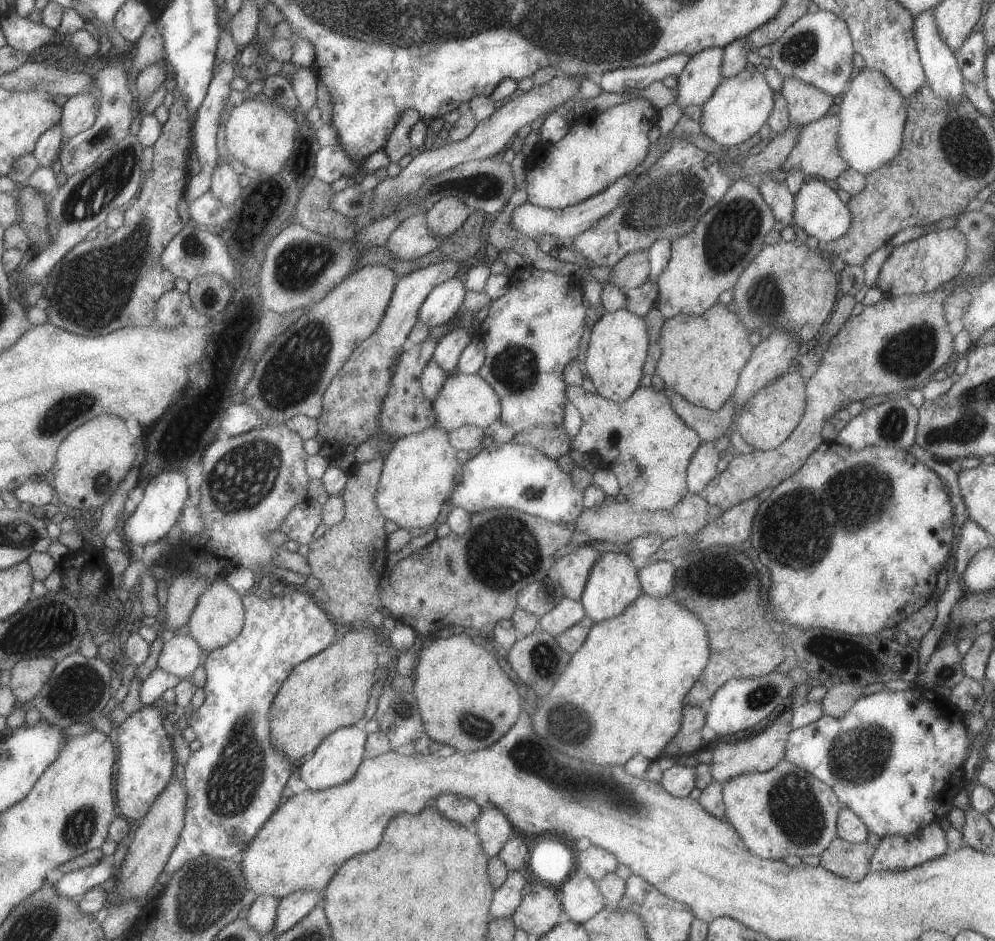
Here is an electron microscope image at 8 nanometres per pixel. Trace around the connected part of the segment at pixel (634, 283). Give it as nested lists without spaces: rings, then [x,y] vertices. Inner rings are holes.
[[[639,249],[636,251],[629,251],[629,254],[626,254],[625,256],[622,256],[611,268],[610,273],[608,276],[608,284],[601,284],[603,285],[613,285],[620,288],[635,288],[638,286],[641,286],[647,280],[648,274],[649,274],[650,268],[648,265],[648,250],[647,249]]]

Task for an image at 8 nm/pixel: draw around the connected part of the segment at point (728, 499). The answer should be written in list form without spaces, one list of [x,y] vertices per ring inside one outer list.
[[[949,288],[935,289],[925,294],[883,297],[873,305],[863,307],[857,315],[849,315],[841,328],[828,340],[826,351],[816,373],[805,381],[806,405],[803,416],[793,432],[774,449],[762,451],[754,449],[747,454],[734,452],[733,458],[720,474],[715,475],[701,492],[701,496],[711,507],[726,511],[732,506],[751,497],[756,497],[765,488],[775,488],[785,478],[796,473],[805,459],[821,444],[821,427],[839,408],[846,408],[851,402],[862,401],[866,396],[896,396],[900,390],[921,387],[949,360],[953,350],[953,336],[947,327],[944,315],[944,301],[953,294]]]

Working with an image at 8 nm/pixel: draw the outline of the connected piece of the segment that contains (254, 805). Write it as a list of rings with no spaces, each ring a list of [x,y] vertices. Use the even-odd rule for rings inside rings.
[[[305,589],[275,598],[263,599],[247,592],[241,597],[244,608],[242,629],[229,644],[208,652],[203,662],[205,698],[196,710],[186,712],[186,724],[193,730],[200,746],[184,764],[184,825],[164,866],[168,874],[201,855],[211,859],[229,859],[238,864],[246,842],[253,838],[265,819],[280,805],[281,790],[293,765],[285,754],[271,744],[269,709],[290,670],[331,645],[335,636],[335,625]],[[232,831],[240,835],[240,843],[232,839]]]

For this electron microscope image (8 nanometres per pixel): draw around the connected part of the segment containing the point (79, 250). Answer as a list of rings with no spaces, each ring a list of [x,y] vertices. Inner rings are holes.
[[[177,87],[171,90],[174,101],[173,104],[168,106],[168,117],[165,123],[162,124],[160,128],[159,138],[152,144],[153,156],[152,156],[152,167],[148,173],[143,174],[142,183],[140,184],[140,189],[138,194],[133,198],[133,200],[124,208],[125,217],[121,226],[118,226],[111,235],[107,235],[103,239],[96,237],[95,239],[85,239],[77,243],[71,248],[63,257],[57,261],[51,268],[46,280],[46,287],[43,288],[42,294],[45,299],[47,299],[46,315],[48,317],[48,322],[57,328],[67,330],[76,335],[81,335],[84,337],[102,337],[110,332],[117,329],[122,329],[125,327],[144,327],[147,325],[153,325],[155,320],[155,305],[157,299],[165,294],[168,290],[174,288],[174,276],[164,269],[164,266],[160,263],[160,256],[165,248],[165,245],[175,236],[181,228],[183,228],[182,220],[180,214],[178,213],[178,206],[183,201],[184,190],[186,189],[187,181],[189,180],[188,168],[186,165],[188,149],[192,148],[192,120],[190,119],[190,112],[186,109],[185,99],[179,92]]]

